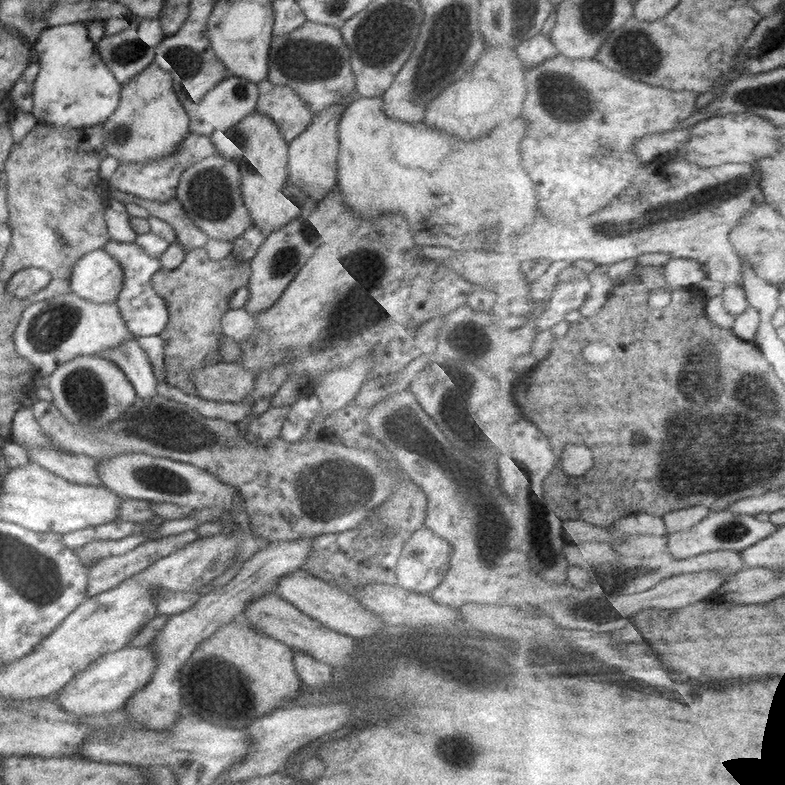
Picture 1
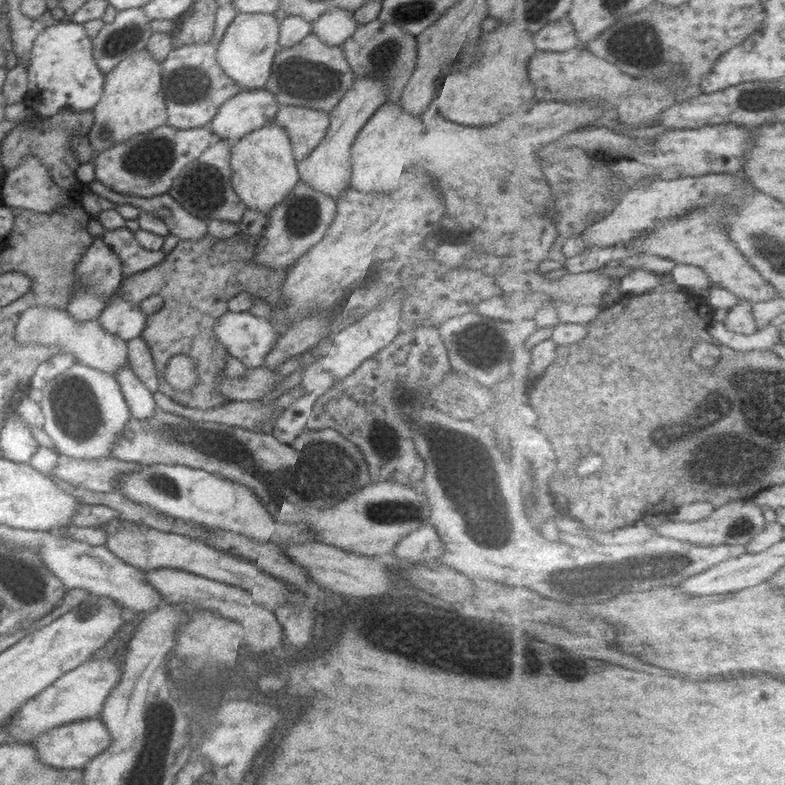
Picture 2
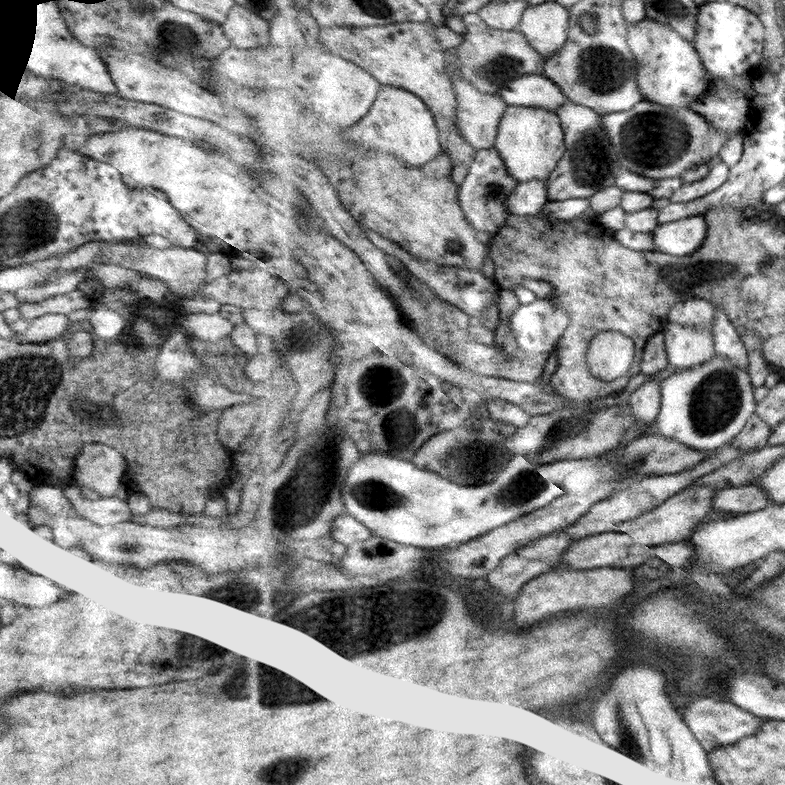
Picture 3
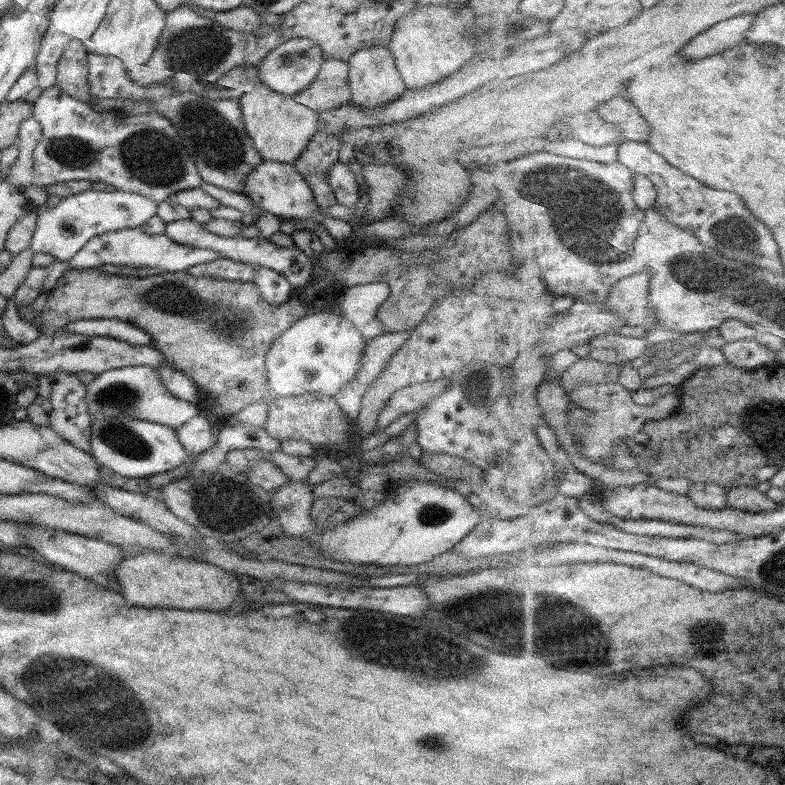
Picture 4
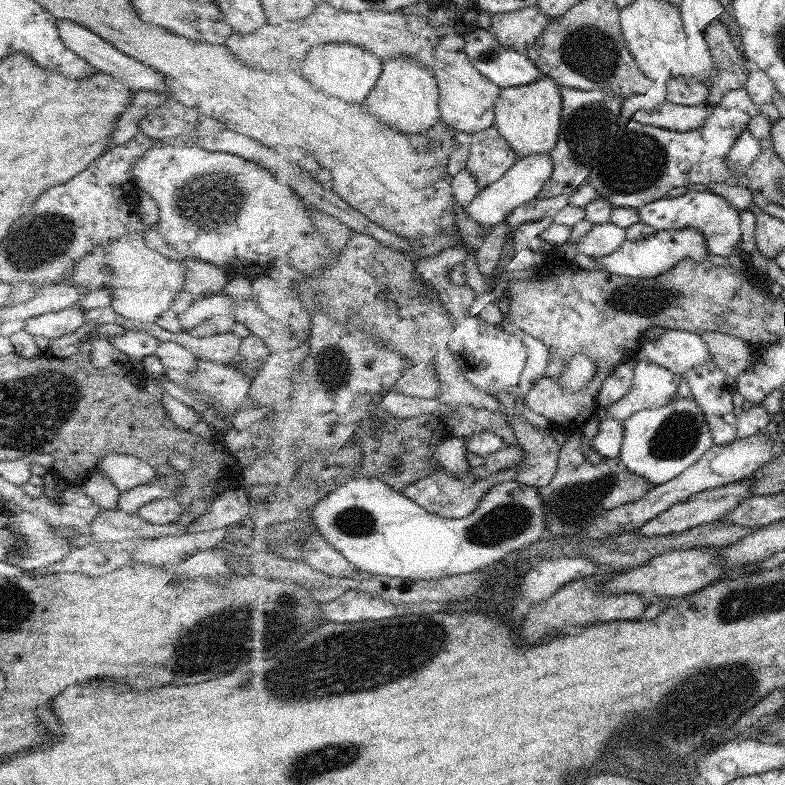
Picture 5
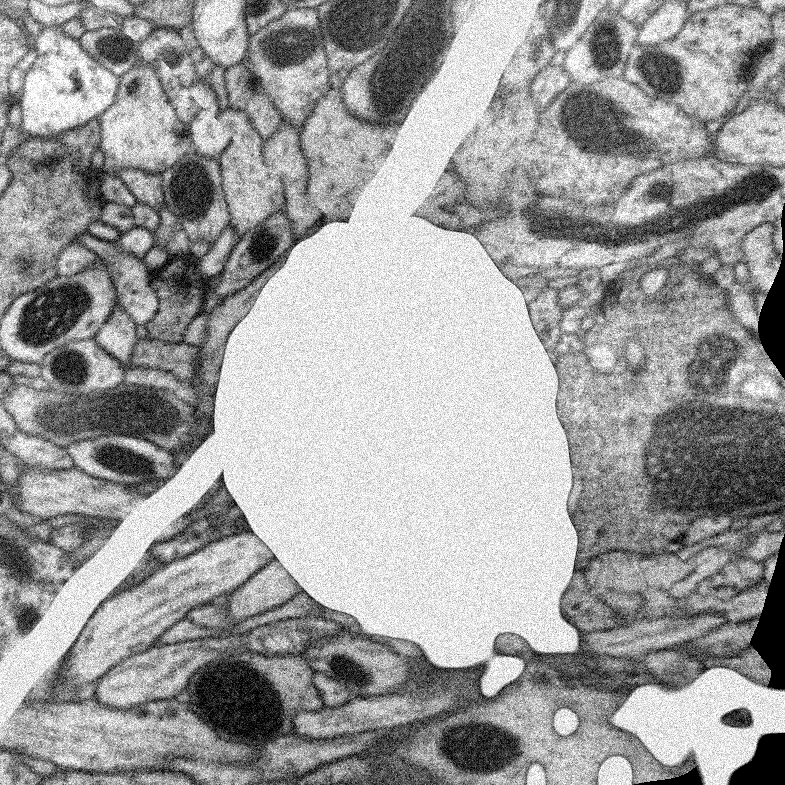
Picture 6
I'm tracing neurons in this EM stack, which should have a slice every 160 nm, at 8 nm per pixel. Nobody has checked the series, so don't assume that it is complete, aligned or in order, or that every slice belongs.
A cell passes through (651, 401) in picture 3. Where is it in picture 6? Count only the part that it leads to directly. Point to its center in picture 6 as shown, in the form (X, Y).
(118, 337)

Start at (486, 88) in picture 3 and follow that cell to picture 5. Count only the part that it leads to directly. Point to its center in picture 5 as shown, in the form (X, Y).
(517, 30)

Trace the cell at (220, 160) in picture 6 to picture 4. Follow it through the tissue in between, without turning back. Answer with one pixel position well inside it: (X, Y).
(279, 128)

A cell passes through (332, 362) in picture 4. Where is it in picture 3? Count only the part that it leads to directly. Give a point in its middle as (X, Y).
(537, 327)

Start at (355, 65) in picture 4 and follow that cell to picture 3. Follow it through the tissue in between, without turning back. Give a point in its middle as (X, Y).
(401, 125)

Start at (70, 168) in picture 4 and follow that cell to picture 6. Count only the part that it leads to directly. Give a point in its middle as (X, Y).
(148, 189)

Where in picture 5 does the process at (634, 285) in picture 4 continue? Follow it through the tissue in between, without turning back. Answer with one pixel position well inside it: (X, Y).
(200, 279)

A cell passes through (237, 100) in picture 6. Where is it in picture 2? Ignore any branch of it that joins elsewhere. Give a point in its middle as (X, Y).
(306, 127)

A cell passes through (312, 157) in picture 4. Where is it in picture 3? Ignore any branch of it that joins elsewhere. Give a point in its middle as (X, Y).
(482, 197)

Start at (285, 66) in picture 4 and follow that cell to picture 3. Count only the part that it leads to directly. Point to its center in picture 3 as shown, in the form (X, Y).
(533, 90)

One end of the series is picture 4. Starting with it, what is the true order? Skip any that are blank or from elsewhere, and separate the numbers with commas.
4, 5, 3, 2, 1, 6

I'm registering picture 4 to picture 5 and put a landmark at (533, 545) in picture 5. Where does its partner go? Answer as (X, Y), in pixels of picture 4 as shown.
(253, 539)

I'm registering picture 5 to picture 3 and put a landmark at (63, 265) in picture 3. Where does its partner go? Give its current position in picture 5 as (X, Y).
(78, 281)

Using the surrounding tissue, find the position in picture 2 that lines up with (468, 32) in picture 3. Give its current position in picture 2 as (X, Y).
(324, 39)

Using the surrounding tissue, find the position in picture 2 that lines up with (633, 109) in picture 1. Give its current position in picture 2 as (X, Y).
(646, 110)

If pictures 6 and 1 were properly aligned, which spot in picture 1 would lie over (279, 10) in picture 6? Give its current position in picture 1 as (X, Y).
(305, 27)

